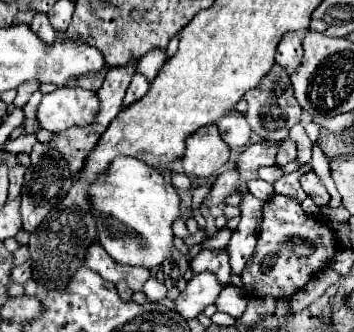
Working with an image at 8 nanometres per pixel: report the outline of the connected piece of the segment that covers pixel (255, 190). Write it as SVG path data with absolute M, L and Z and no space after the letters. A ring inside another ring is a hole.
M251 179L251 181L247 183L247 189L249 189L249 193L253 193L255 197L259 197L261 201L267 201L267 199L273 197L273 193L275 193L273 185L267 183L267 181L263 181L263 179Z

